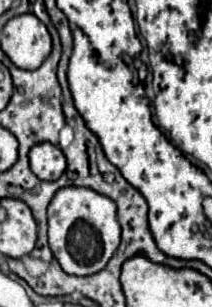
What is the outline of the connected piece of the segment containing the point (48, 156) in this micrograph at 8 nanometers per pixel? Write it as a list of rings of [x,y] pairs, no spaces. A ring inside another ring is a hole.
[[[43,142],[43,144],[37,144],[31,148],[29,164],[31,164],[31,170],[35,172],[37,178],[49,180],[49,182],[59,180],[67,168],[65,154],[61,152],[61,148],[53,146],[49,142]]]

